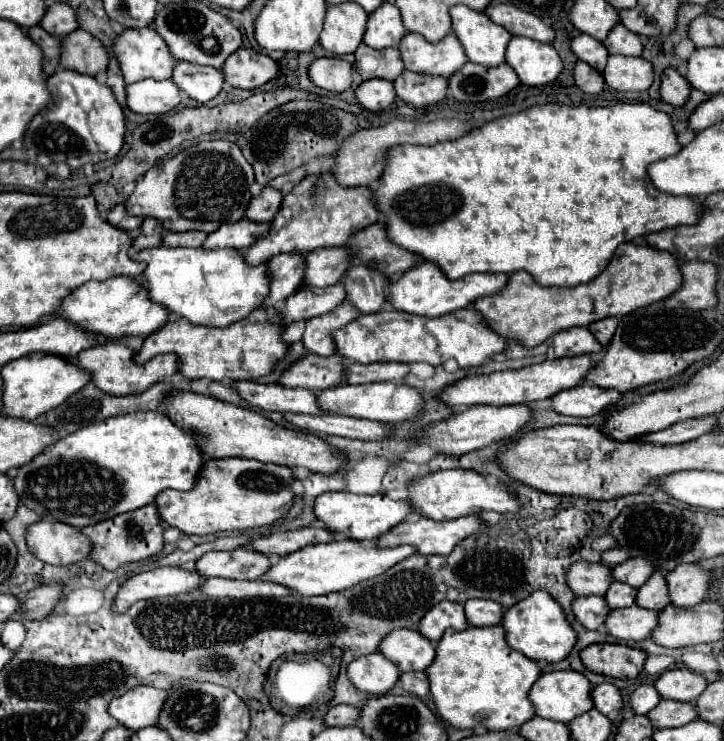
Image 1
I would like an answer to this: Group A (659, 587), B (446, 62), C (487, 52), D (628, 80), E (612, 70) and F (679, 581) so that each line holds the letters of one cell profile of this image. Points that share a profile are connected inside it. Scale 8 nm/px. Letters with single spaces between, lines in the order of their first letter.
A
B
C
D E
F

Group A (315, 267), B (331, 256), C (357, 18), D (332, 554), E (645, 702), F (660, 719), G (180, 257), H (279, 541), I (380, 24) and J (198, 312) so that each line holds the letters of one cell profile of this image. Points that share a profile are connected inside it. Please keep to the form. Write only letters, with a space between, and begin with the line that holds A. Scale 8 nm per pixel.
A B
C
D
E
F
G J
H
I

